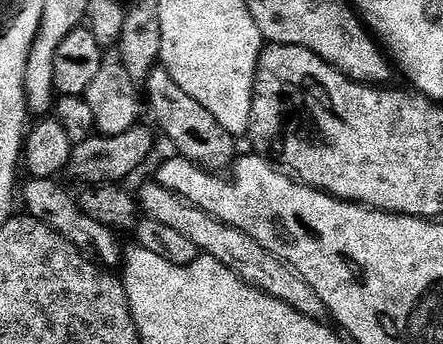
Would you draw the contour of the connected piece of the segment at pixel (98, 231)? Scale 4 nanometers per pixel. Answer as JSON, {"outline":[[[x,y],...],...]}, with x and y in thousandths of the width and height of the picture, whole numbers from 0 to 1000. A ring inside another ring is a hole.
{"outline":[[[79,517],[56,520],[56,535],[50,535],[50,570],[54,558],[54,593],[59,602],[61,625],[74,628],[86,645],[95,645],[104,657],[113,657],[131,680],[140,680],[151,698],[163,706],[176,730],[190,735],[201,750],[214,750],[233,776],[246,785],[262,785],[275,767],[275,718],[266,701],[264,677],[253,666],[230,657],[230,645],[212,645],[212,634],[203,634],[203,622],[194,622],[181,608],[174,573],[160,570],[149,549],[133,532],[138,529],[126,517],[111,517],[104,523],[86,523]]]}

